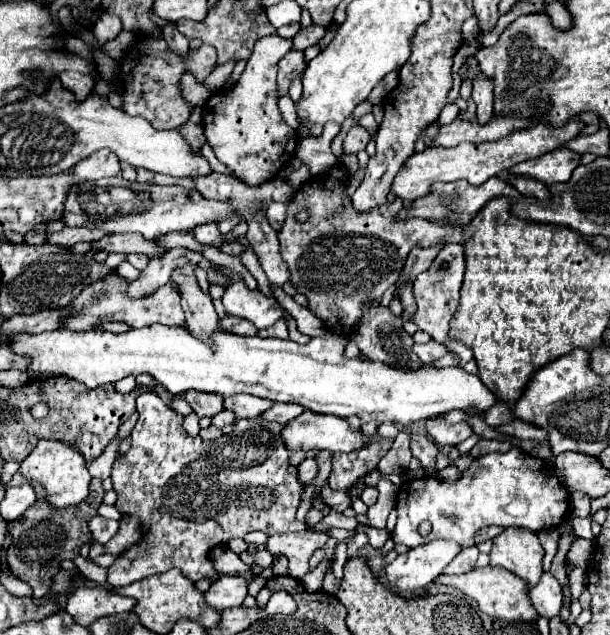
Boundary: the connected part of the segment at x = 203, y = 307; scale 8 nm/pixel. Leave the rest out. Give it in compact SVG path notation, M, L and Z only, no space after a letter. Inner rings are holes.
M173 271L171 279L181 289L181 305L185 311L187 329L197 339L203 339L203 343L211 343L211 335L213 331L217 331L217 323L219 323L211 297L199 289L195 277L185 277Z

